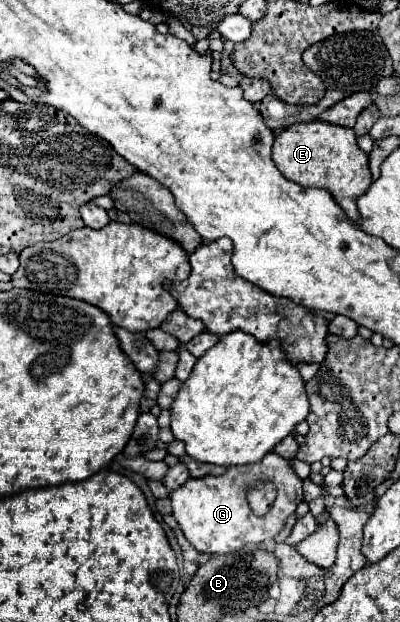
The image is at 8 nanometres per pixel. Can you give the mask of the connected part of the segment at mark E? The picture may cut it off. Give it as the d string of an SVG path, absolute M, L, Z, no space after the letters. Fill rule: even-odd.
M321 121L295 123L287 131L279 131L273 143L273 161L285 179L299 183L301 187L321 187L327 189L337 205L343 209L349 221L359 221L357 197L361 197L373 183L367 153L357 147L357 137L353 129L327 125Z

